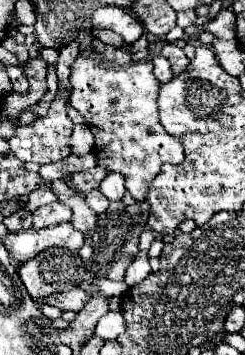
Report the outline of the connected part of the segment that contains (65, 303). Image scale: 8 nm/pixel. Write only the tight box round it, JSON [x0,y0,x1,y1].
[43,288,89,312]

